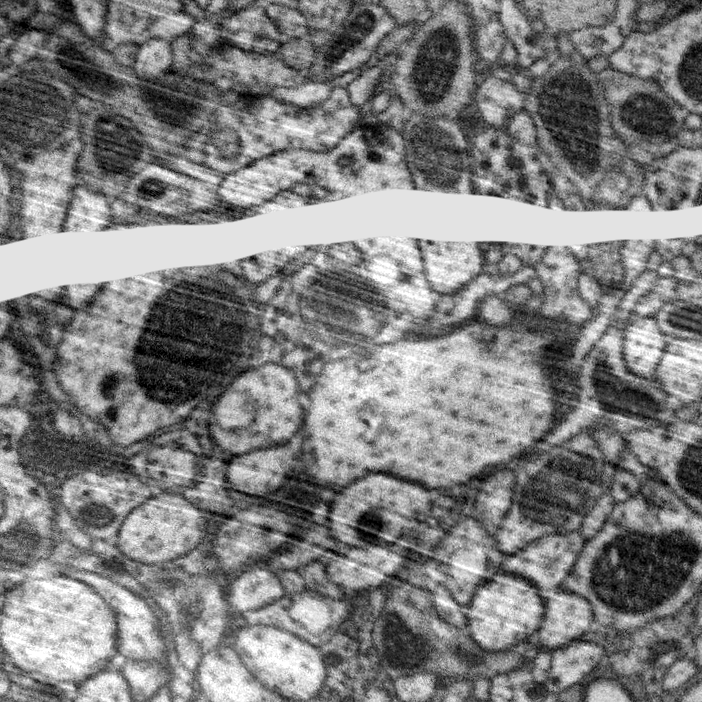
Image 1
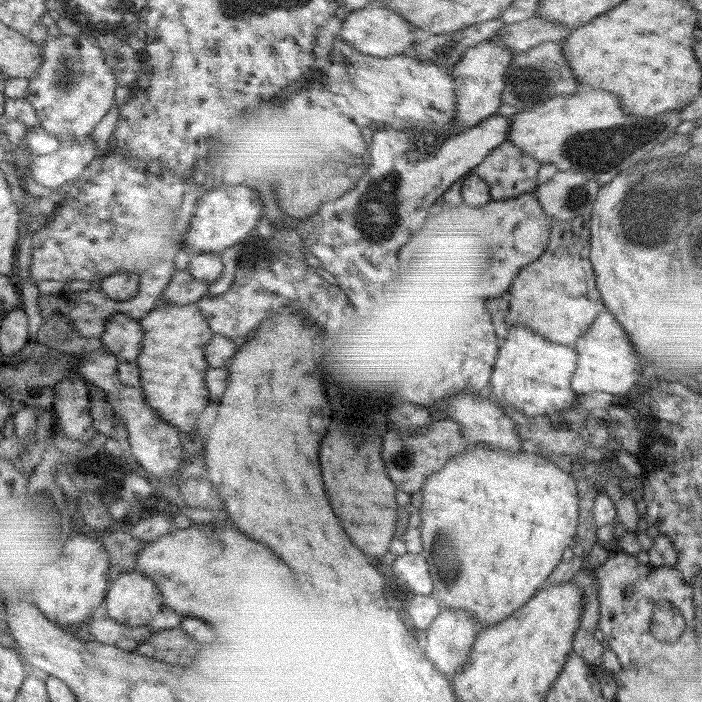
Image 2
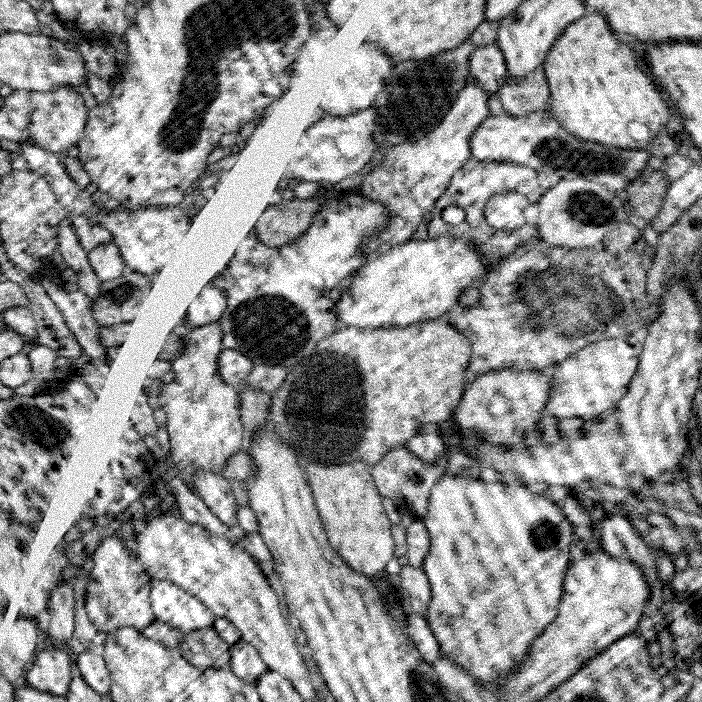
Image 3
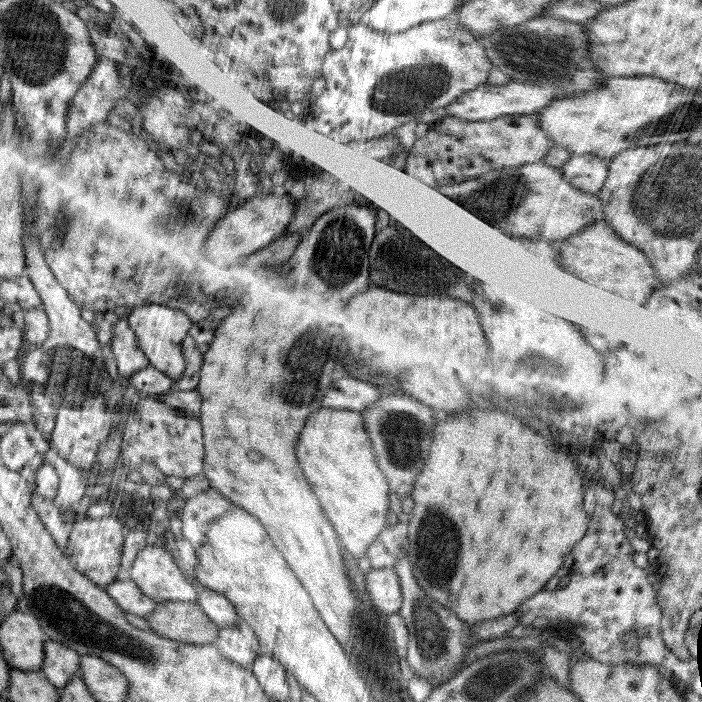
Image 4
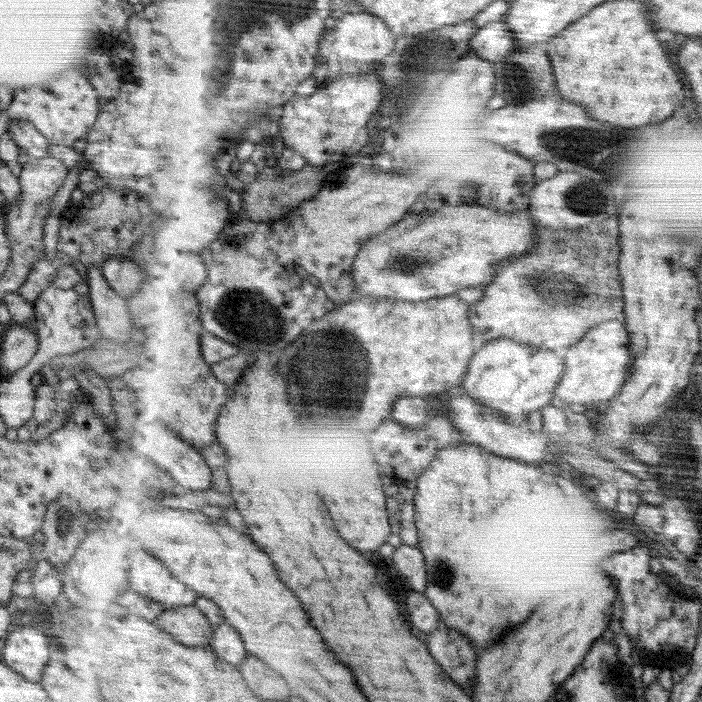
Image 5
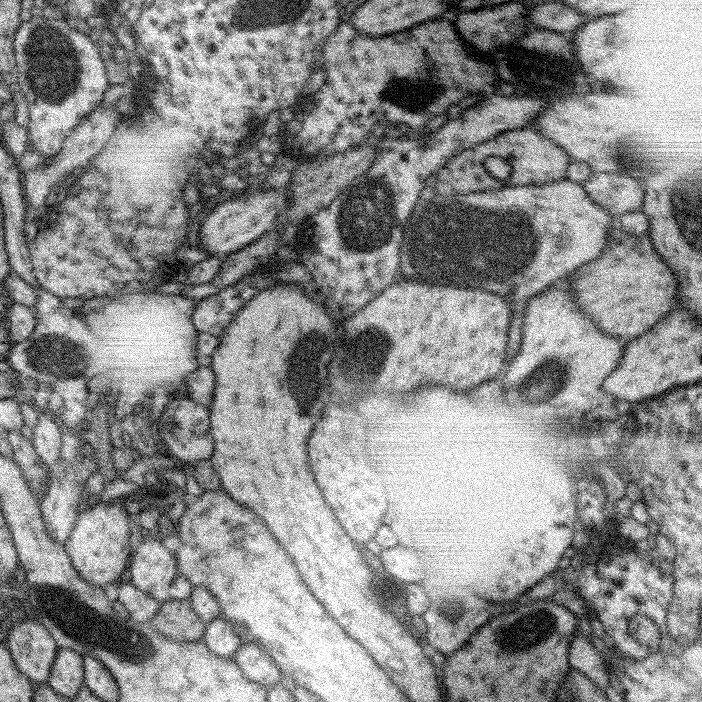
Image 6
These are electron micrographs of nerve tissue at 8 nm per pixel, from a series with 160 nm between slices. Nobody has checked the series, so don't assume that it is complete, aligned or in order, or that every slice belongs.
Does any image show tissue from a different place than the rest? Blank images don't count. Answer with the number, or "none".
1

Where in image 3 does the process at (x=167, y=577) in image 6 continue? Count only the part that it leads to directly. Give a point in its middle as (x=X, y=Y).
(x=172, y=605)

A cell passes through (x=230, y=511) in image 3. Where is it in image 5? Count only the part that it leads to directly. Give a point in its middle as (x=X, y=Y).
(x=186, y=465)

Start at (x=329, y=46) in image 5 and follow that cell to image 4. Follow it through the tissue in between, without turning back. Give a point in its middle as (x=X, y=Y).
(x=403, y=6)

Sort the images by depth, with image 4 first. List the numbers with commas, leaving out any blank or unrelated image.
4, 6, 2, 5, 3

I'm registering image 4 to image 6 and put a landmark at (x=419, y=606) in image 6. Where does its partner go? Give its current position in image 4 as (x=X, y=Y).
(x=404, y=648)

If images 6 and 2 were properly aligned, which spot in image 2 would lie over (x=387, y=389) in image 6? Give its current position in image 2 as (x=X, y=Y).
(x=405, y=386)

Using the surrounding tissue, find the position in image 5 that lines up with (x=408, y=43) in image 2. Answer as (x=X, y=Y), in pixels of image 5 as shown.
(x=409, y=36)

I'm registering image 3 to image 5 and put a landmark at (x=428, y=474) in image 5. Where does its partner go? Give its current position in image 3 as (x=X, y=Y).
(x=430, y=492)

